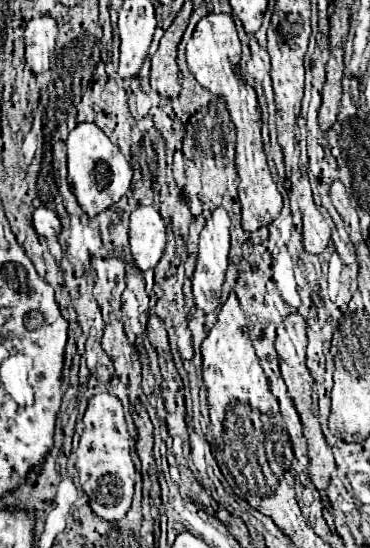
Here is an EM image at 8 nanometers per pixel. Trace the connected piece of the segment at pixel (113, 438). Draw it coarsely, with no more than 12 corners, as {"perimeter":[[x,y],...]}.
{"perimeter":[[91,396],[77,470],[103,520],[131,506],[135,466],[121,400]]}

